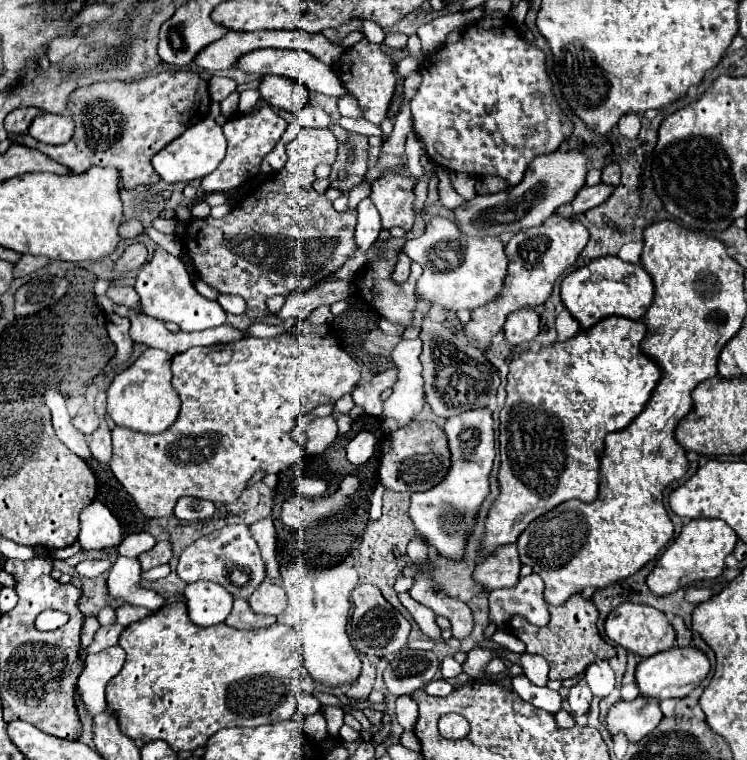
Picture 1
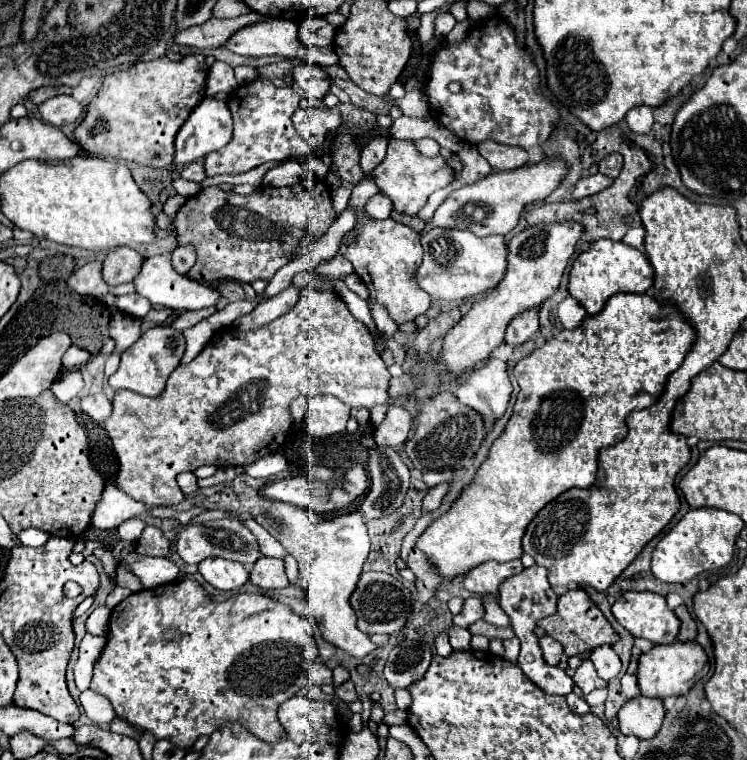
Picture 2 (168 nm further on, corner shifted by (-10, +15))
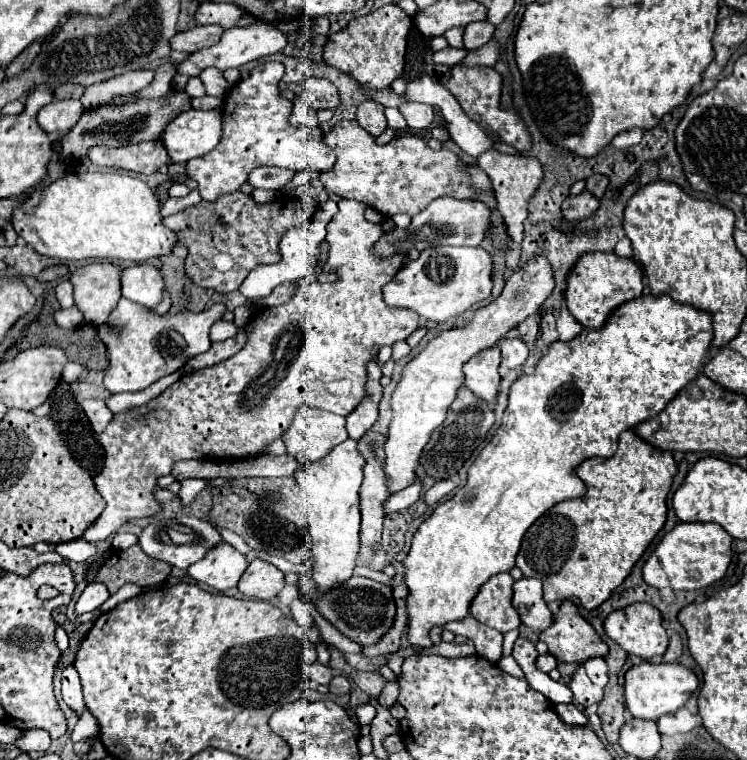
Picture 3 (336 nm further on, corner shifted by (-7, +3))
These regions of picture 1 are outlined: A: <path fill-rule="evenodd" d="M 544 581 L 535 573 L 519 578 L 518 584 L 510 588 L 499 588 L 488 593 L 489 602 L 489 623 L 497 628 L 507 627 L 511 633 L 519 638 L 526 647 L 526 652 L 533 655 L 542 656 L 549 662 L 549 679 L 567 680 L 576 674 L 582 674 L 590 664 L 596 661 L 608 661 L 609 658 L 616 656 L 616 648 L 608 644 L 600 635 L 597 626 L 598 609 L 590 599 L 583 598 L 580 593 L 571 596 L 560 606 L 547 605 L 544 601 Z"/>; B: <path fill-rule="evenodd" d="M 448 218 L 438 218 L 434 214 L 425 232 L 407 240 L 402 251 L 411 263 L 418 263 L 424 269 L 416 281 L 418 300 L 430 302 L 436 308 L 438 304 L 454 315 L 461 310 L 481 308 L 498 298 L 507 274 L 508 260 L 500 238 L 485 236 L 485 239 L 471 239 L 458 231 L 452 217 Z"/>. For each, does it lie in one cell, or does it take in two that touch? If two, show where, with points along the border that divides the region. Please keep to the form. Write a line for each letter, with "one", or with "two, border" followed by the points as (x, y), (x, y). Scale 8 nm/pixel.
A: two, border (549, 605), (549, 620), (544, 625), (535, 625), (521, 616), (514, 616), (507, 626)
B: one

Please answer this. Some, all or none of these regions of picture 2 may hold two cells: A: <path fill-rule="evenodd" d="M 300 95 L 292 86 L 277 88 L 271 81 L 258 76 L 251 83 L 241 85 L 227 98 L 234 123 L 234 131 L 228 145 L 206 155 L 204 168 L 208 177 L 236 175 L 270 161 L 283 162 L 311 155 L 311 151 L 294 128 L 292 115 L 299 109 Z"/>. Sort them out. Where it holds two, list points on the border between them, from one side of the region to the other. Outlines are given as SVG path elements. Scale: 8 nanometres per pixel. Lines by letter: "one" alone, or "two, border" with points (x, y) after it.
A: one

